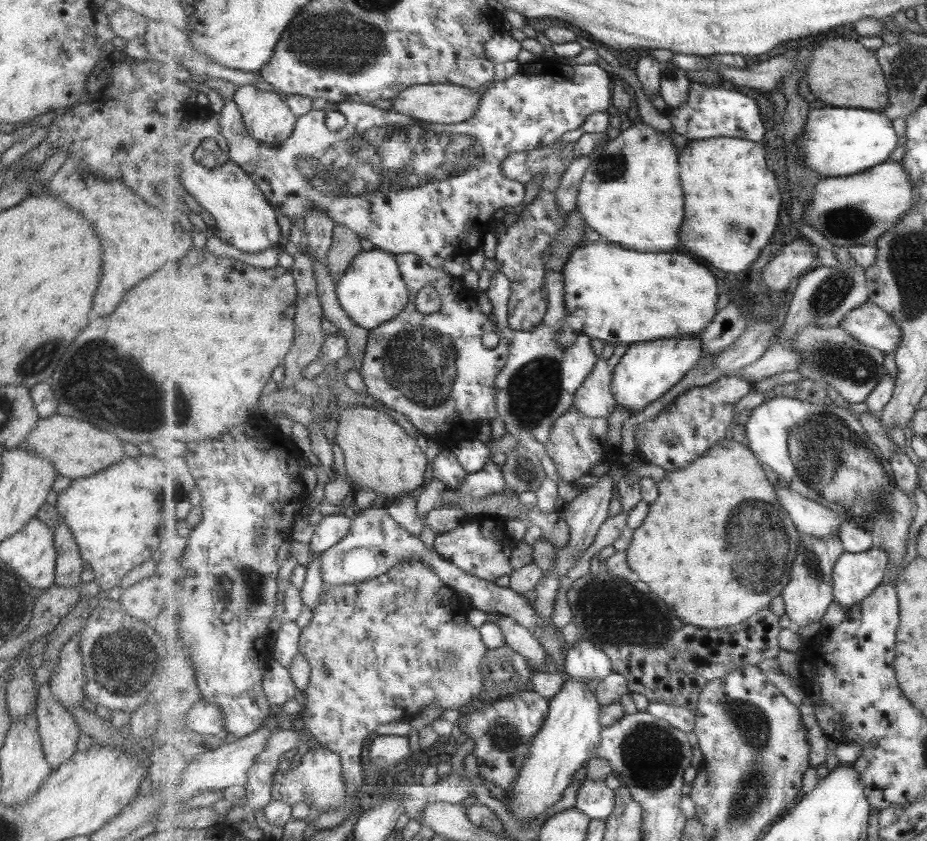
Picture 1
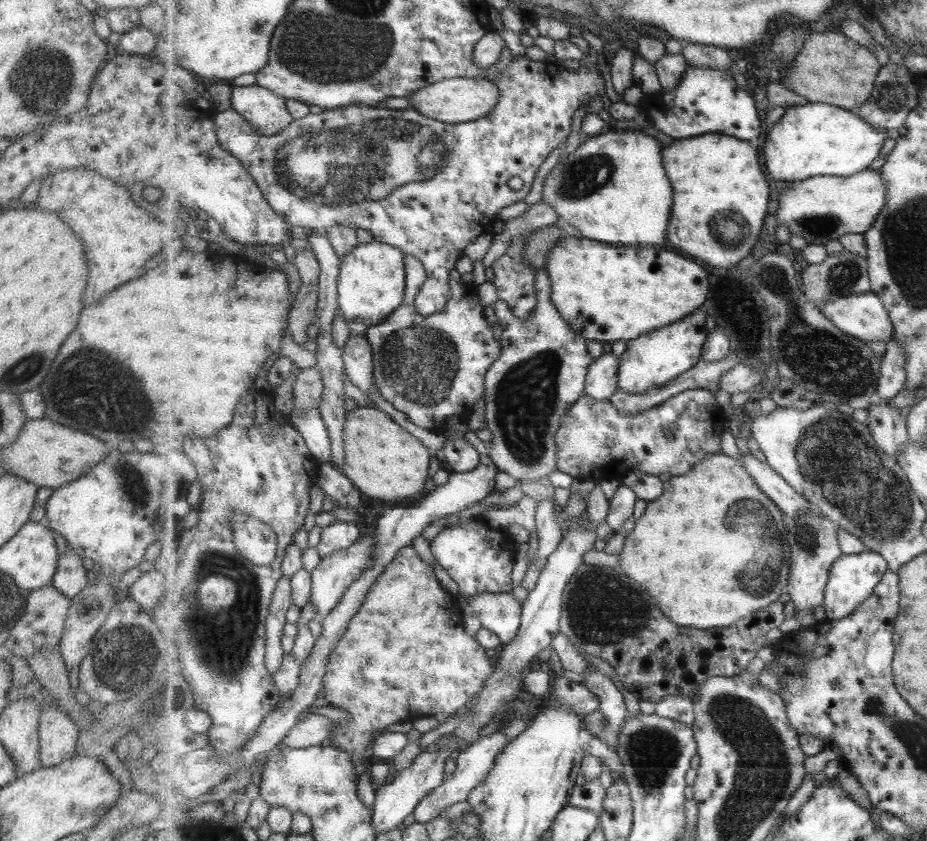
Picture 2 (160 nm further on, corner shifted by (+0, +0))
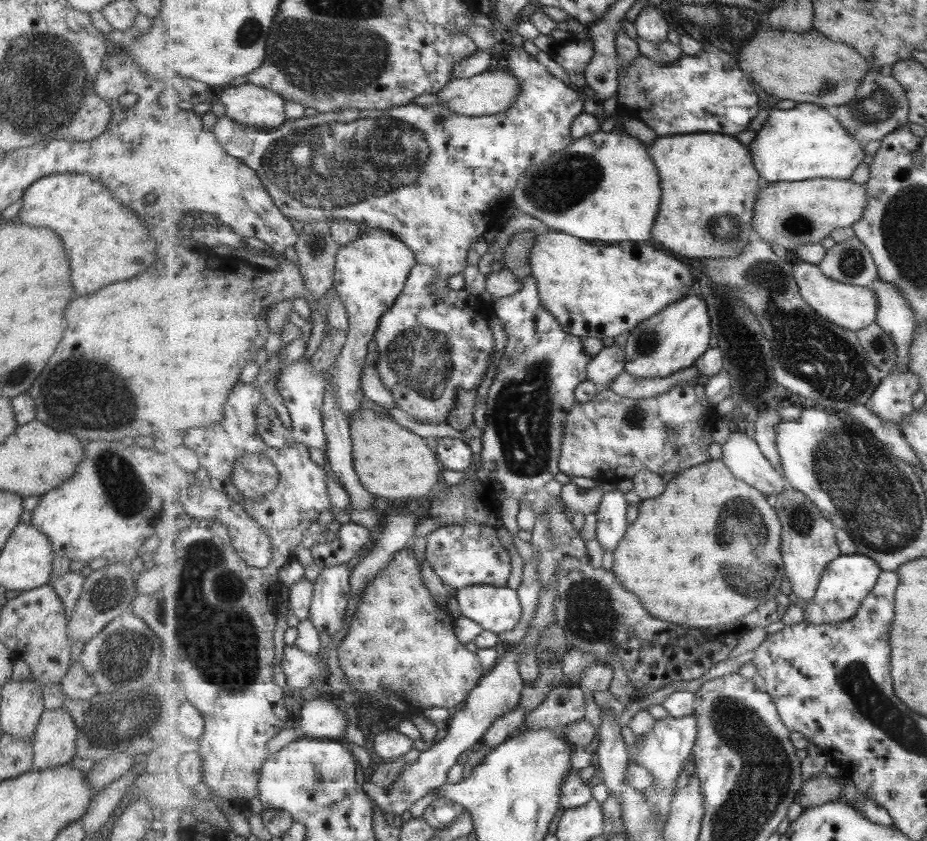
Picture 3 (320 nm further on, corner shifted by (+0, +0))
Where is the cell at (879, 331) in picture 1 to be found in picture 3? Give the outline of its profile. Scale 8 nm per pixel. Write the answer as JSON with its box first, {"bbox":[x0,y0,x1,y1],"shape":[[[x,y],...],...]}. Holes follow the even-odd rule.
{"bbox":[793,260,880,332],"shape":[[[803,260],[793,264],[793,268],[803,299],[827,321],[853,332],[859,332],[877,322],[880,304],[877,303],[877,292],[871,289],[871,286],[857,286],[833,280],[821,270],[819,265]]]}

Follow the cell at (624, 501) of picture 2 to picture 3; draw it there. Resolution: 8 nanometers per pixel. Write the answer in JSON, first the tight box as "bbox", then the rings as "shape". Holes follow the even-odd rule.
{"bbox":[595,489,630,552],"shape":[[[616,489],[604,494],[596,514],[595,538],[603,550],[614,552],[630,527],[627,522],[627,500],[625,493]]]}

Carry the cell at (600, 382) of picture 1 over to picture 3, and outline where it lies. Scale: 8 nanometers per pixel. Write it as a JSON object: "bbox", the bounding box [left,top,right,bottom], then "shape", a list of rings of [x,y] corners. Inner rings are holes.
{"bbox":[588,344,626,391],"shape":[[[614,344],[604,348],[589,364],[588,380],[596,384],[598,391],[609,389],[613,380],[626,371],[625,354],[625,346]]]}

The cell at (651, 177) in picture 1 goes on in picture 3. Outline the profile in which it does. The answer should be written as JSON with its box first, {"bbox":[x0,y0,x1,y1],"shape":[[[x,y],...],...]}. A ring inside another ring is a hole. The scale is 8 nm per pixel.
{"bbox":[511,131,661,245],"shape":[[[599,131],[574,139],[571,146],[555,153],[546,162],[531,165],[513,190],[511,204],[516,206],[517,213],[539,219],[549,230],[572,234],[586,241],[611,245],[625,241],[645,242],[652,237],[651,228],[661,204],[659,172],[641,139],[626,132]]]}

